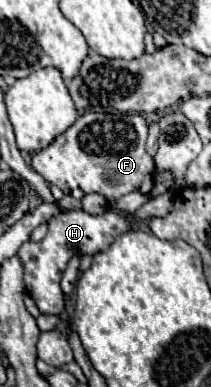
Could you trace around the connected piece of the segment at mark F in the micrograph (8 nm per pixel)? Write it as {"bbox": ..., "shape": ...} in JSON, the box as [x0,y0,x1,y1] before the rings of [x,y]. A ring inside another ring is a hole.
{"bbox":[32,111,154,201],"shape":[[[86,111],[54,143],[34,153],[32,167],[64,193],[72,189],[74,181],[84,193],[100,193],[108,201],[116,201],[132,191],[148,195],[154,187],[154,161],[144,149],[146,137],[148,123],[140,113]]]}

